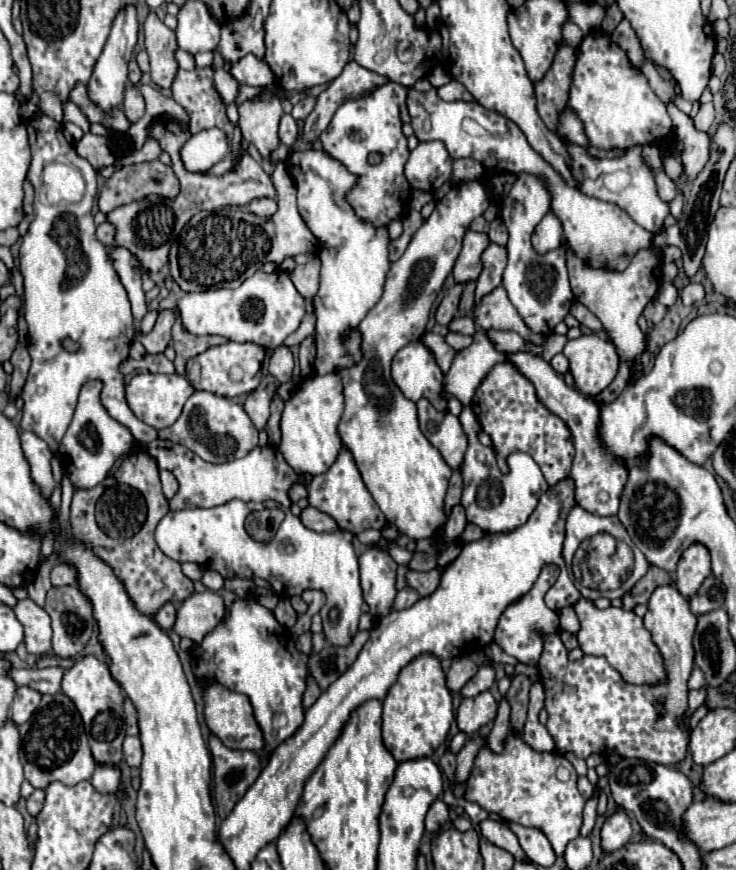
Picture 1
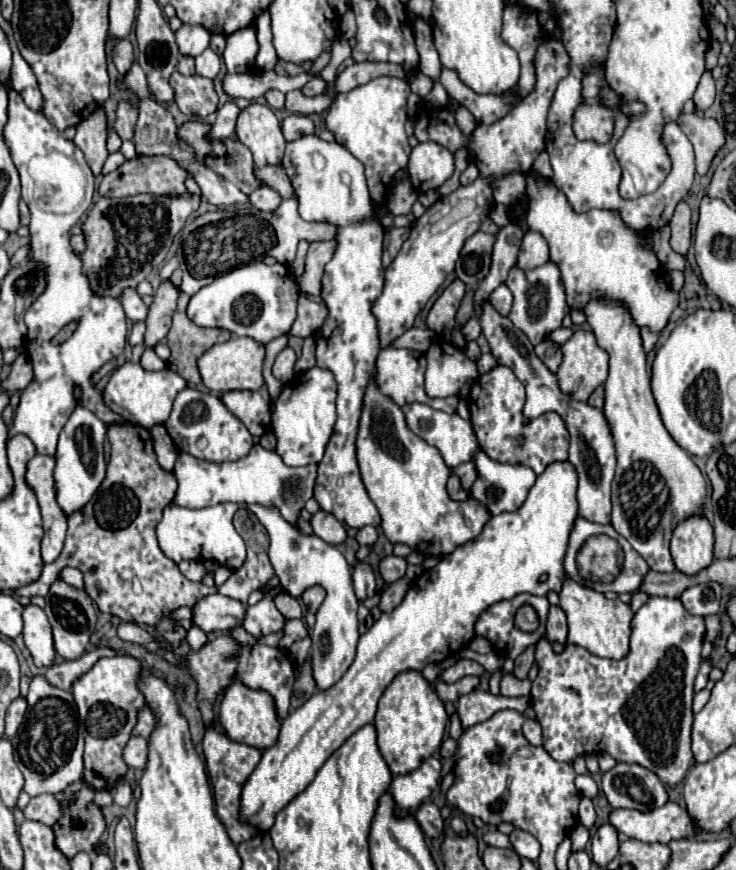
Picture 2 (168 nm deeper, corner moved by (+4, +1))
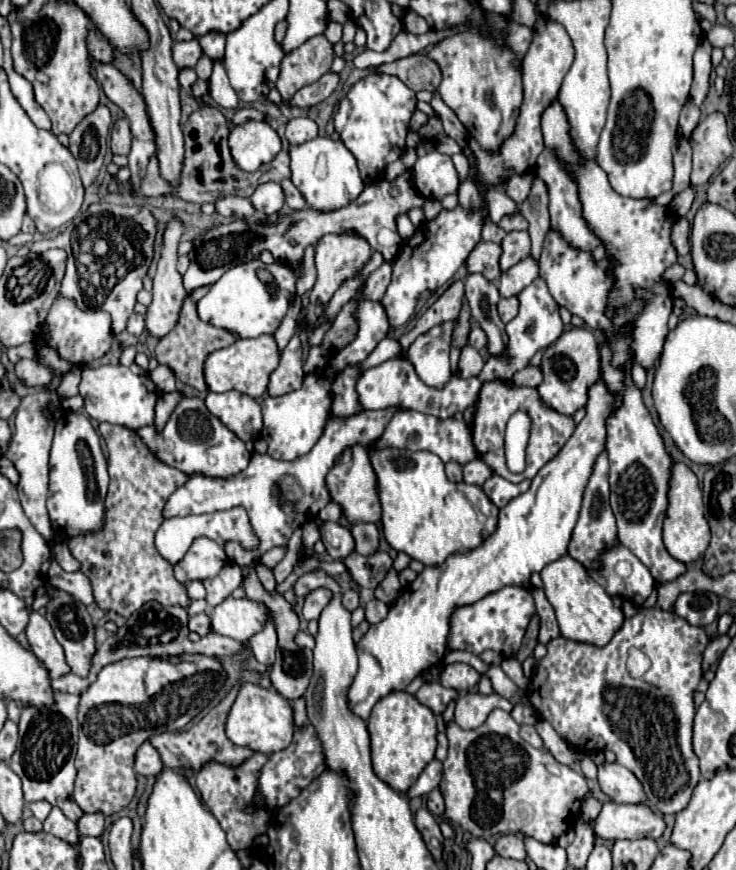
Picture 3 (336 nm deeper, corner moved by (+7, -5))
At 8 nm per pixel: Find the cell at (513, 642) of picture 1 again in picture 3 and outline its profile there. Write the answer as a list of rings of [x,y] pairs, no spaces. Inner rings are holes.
[[[507,586],[487,598],[475,602],[475,606],[461,606],[451,616],[451,650],[467,650],[481,654],[483,650],[495,650],[503,658],[513,658],[521,646],[531,616],[537,614],[533,594],[519,586]]]

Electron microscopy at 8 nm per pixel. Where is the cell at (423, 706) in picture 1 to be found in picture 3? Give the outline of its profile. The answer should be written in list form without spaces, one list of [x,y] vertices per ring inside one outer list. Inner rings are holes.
[[[405,690],[389,692],[381,698],[367,720],[371,736],[371,760],[375,774],[397,792],[407,792],[421,770],[435,758],[437,748],[437,722],[435,714],[417,702],[417,698]]]

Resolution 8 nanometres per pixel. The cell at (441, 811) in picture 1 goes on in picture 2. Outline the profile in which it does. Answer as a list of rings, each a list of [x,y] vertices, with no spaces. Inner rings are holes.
[[[424,802],[418,806],[418,810],[414,812],[420,828],[424,830],[424,834],[428,838],[440,838],[442,836],[442,828],[444,828],[444,822],[442,822],[442,816],[440,816],[440,810],[436,808],[436,804],[432,802]]]

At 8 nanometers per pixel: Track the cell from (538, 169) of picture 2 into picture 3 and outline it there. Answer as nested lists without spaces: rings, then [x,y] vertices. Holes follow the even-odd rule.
[[[539,176],[533,178],[531,194],[519,206],[519,212],[529,222],[527,232],[531,236],[531,254],[533,258],[539,258],[543,238],[549,230],[549,194],[547,194],[547,184]]]

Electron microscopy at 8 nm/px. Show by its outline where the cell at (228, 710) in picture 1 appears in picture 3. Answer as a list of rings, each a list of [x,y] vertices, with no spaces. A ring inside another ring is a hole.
[[[247,682],[239,688],[239,694],[229,710],[225,730],[227,730],[227,738],[235,742],[237,746],[247,746],[253,752],[263,752],[263,754],[279,752],[287,748],[293,738],[295,724],[293,724],[291,704],[277,690],[273,688],[267,690],[257,684]]]

